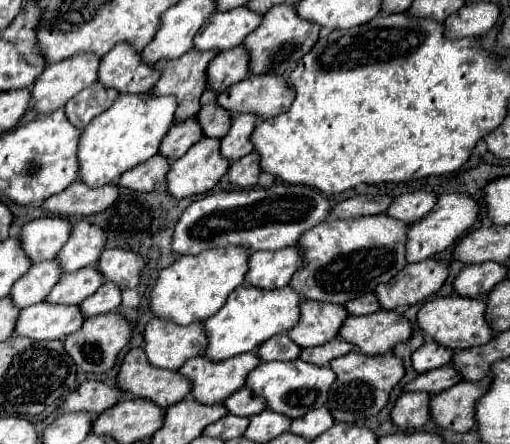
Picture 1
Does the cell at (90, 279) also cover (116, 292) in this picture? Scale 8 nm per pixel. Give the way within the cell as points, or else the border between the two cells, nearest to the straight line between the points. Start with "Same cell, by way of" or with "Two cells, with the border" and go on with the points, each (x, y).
Two cells, with the border (79, 305), (90, 295), (94, 295), (106, 281)

